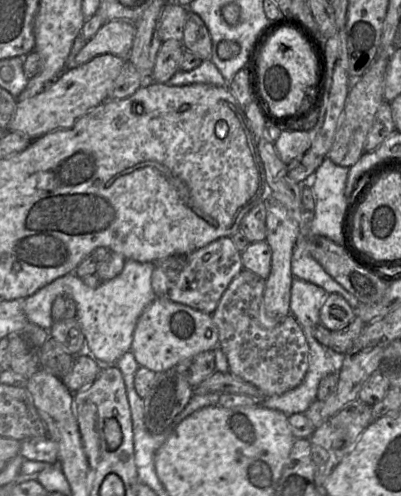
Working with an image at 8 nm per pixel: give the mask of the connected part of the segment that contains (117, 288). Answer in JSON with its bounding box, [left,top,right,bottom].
[22,259,156,366]

